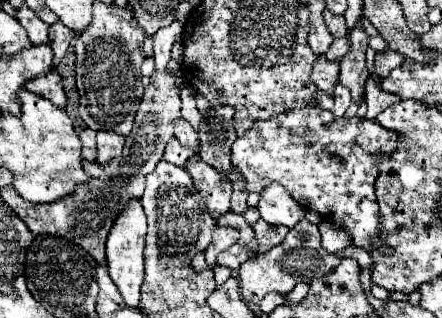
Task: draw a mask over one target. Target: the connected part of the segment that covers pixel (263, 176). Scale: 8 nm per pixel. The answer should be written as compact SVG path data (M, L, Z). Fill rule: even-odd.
M306 108L306 110L292 110L290 114L274 116L266 122L256 122L244 136L236 138L232 144L232 164L244 174L250 192L264 192L266 186L272 182L282 184L294 200L304 206L306 210L318 212L326 222L332 222L346 232L350 232L352 242L364 250L378 250L382 256L392 256L394 248L384 244L382 230L380 230L380 212L374 194L374 184L378 178L378 168L384 158L394 154L400 144L400 134L380 126L376 120L370 118L334 118L330 110L322 108Z

